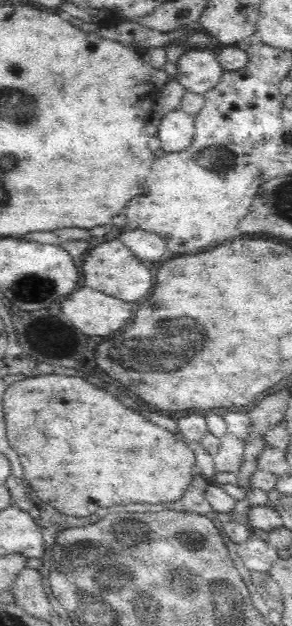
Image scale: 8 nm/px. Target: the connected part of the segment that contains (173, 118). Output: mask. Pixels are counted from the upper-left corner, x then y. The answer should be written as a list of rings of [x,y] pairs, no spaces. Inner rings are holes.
[[[181,108],[169,110],[160,120],[158,129],[157,137],[163,150],[167,153],[185,150],[193,142],[195,115]]]

